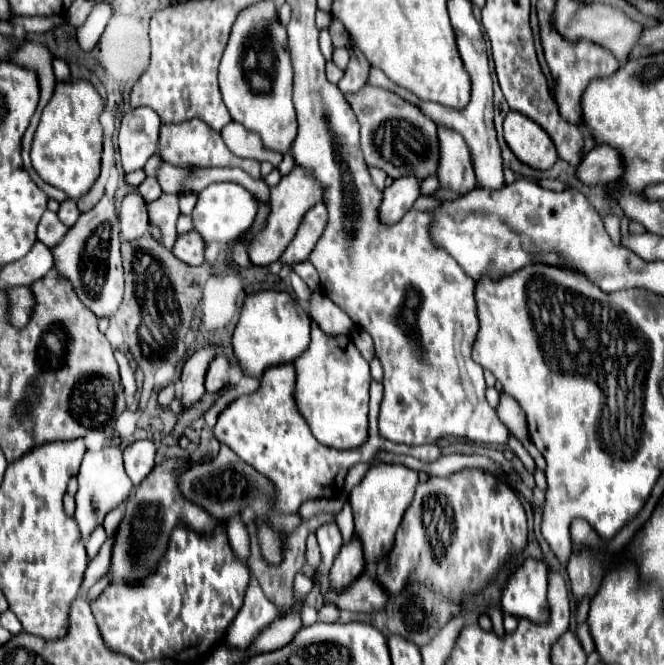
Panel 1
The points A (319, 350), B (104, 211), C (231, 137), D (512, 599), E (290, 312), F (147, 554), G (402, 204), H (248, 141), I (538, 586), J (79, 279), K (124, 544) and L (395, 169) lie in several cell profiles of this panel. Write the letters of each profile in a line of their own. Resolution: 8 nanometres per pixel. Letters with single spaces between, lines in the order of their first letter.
A
B J
C H
D I
E
F K
G
L

